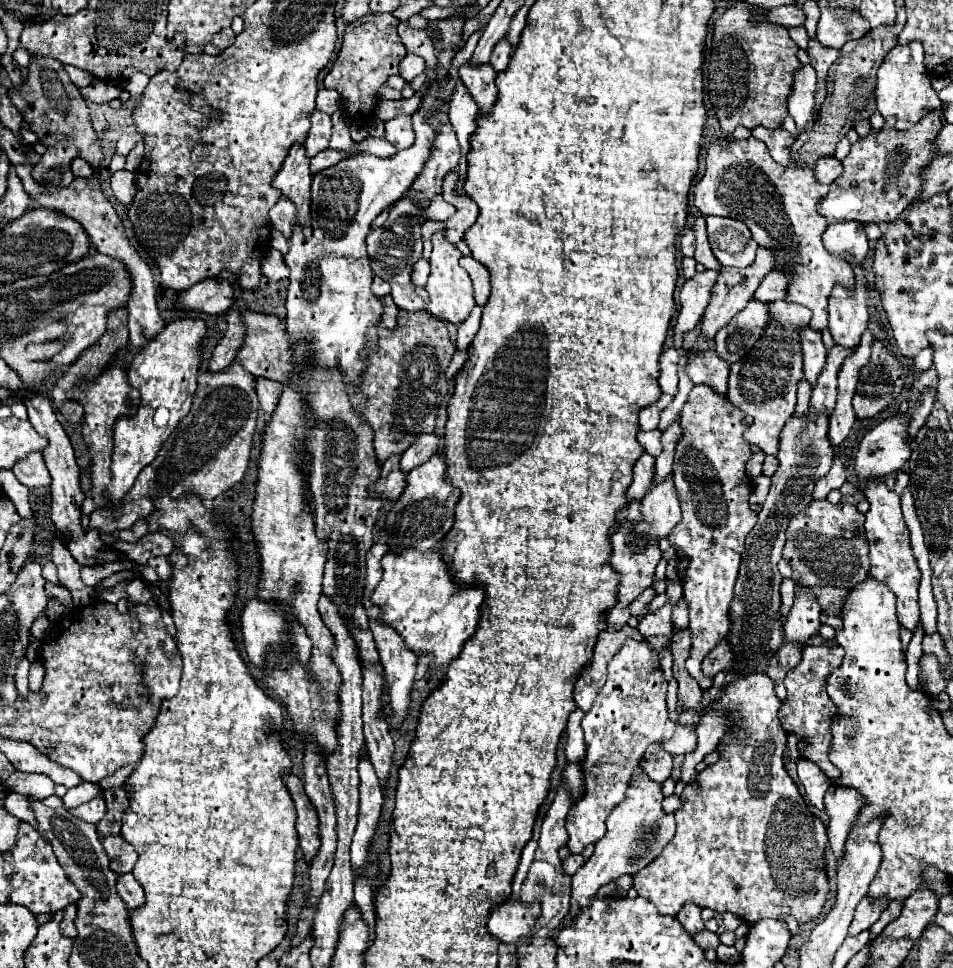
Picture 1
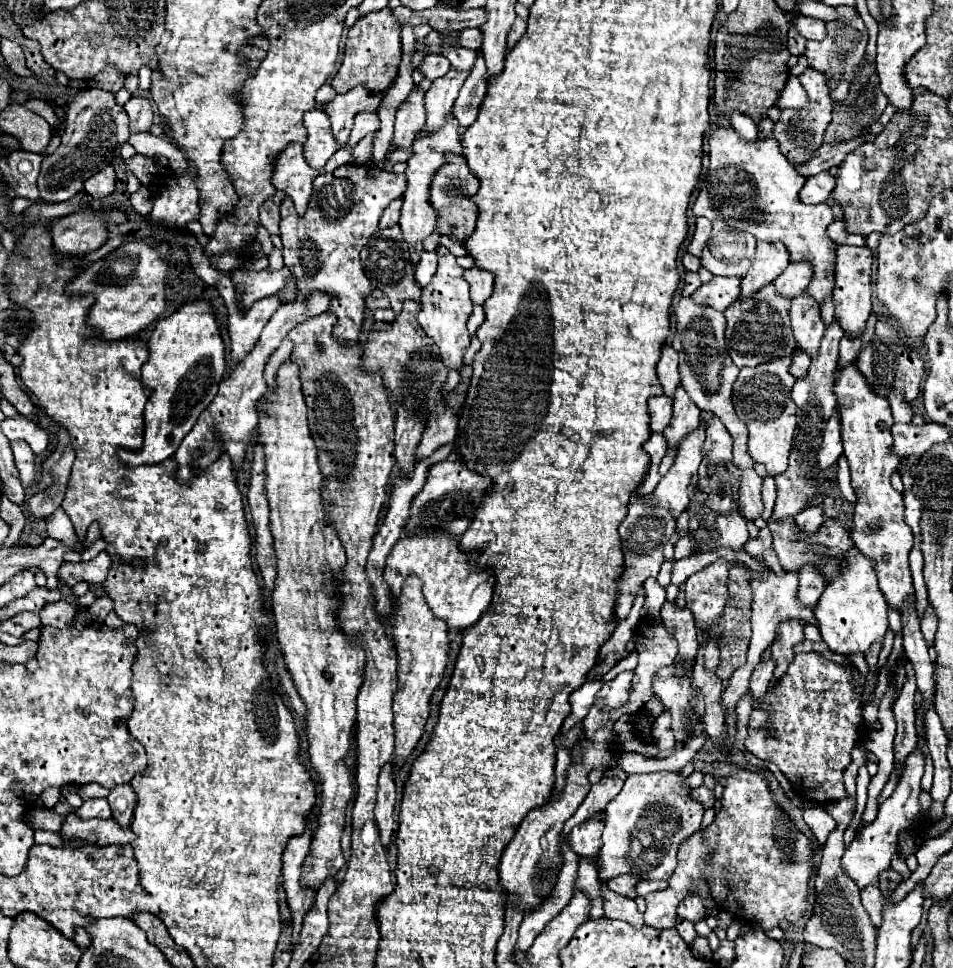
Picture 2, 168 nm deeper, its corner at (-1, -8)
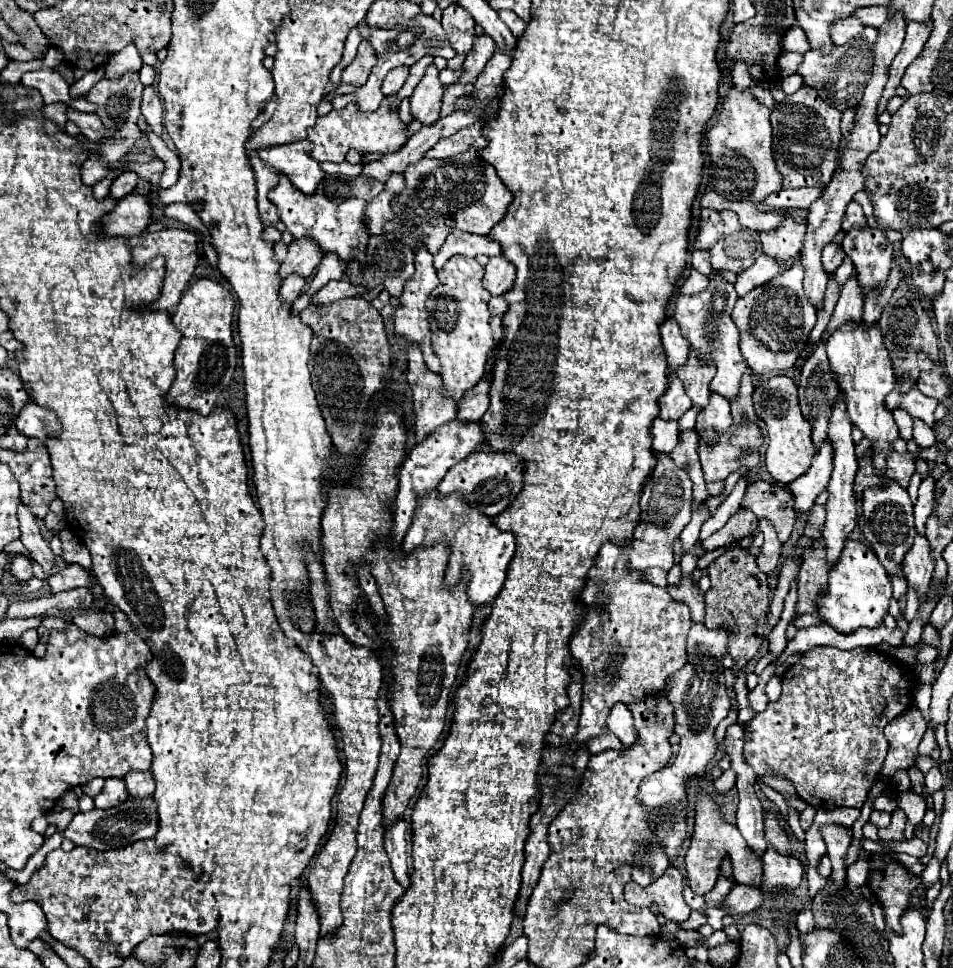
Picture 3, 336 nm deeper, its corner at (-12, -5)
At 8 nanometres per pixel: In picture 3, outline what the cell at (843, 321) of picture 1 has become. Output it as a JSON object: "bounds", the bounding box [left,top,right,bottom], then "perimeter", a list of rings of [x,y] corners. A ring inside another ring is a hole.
{"bounds":[842,226,892,294],"perimeter":[[[854,226],[846,234],[842,248],[854,262],[864,294],[886,282],[892,266],[892,244],[886,238],[886,230]]]}

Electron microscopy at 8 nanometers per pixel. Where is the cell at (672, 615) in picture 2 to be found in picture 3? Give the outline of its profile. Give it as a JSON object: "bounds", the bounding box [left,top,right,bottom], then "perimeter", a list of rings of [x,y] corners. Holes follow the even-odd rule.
{"bounds":[666,576,704,622],"perimeter":[[[682,576],[678,584],[666,586],[666,588],[668,588],[668,592],[670,592],[670,596],[674,600],[680,600],[680,602],[690,606],[694,622],[702,622],[704,620],[704,596],[698,594],[700,592],[698,582],[694,582],[692,576]]]}

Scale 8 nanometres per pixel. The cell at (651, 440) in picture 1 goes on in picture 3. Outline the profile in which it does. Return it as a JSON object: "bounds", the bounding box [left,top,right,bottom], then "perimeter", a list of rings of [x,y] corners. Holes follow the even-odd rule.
{"bounds":[652,418,678,454],"perimeter":[[[656,418],[652,422],[652,448],[668,454],[676,444],[678,444],[678,424]]]}

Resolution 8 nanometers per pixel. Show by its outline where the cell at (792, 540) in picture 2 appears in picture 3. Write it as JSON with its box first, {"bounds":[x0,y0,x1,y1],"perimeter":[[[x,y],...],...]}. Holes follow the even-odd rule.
{"bounds":[740,480,794,542],"perimeter":[[[754,480],[744,492],[740,508],[754,512],[758,520],[770,520],[780,542],[790,538],[794,526],[794,500],[788,488],[776,486],[772,480]]]}

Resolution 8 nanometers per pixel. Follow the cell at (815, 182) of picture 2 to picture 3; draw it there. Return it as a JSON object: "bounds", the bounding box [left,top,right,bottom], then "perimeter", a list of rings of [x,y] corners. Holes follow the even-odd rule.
{"bounds":[756,188,824,212],"perimeter":[[[800,188],[800,190],[780,190],[766,196],[756,208],[760,212],[780,212],[788,208],[810,208],[814,200],[824,192],[824,188]]]}

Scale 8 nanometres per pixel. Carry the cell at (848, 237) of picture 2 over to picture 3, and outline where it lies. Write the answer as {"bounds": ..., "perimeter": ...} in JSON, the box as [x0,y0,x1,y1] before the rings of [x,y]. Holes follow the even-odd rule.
{"bounds":[842,202,866,230],"perimeter":[[[850,202],[848,204],[848,208],[846,208],[846,214],[844,214],[844,220],[842,220],[842,230],[850,230],[850,228],[854,228],[854,226],[860,226],[860,224],[864,224],[866,222],[866,216],[864,216],[864,212],[862,212],[862,206],[858,204],[858,202]]]}

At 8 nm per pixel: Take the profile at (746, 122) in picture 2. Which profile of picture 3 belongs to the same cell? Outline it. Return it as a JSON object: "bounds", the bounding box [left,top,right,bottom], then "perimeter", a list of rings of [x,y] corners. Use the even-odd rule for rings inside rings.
{"bounds":[731,61,752,90],"perimeter":[[[736,61],[731,70],[732,82],[738,90],[749,88],[752,77],[743,61]]]}

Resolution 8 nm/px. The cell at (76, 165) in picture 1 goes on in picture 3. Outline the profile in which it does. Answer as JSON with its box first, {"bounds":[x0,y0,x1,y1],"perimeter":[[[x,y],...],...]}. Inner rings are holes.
{"bounds":[110,172,138,200],"perimeter":[[[122,172],[114,182],[112,182],[112,188],[110,188],[110,196],[114,196],[114,200],[120,200],[124,198],[126,194],[130,194],[138,184],[138,176],[134,172]]]}

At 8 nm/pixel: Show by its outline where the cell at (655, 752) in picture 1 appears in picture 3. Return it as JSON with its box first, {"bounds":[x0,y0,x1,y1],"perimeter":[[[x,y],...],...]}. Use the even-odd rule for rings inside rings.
{"bounds":[606,704,636,746],"perimeter":[[[614,704],[614,706],[612,706],[606,724],[608,724],[608,728],[620,738],[620,742],[622,742],[624,746],[634,744],[634,740],[636,740],[634,720],[632,720],[632,714],[626,710],[624,704]]]}

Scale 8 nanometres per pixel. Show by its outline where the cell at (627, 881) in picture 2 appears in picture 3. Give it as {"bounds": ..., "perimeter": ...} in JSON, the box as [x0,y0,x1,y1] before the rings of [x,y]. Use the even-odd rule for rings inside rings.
{"bounds":[624,866,692,920],"perimeter":[[[670,866],[660,880],[652,882],[648,888],[640,888],[636,882],[630,882],[624,888],[624,898],[634,906],[644,908],[656,908],[658,914],[662,914],[666,920],[688,920],[692,908],[686,904],[684,896],[684,876],[678,872],[678,868]]]}

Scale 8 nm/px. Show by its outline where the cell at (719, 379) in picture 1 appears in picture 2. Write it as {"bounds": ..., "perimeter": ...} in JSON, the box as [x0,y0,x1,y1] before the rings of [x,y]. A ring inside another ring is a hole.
{"bounds":[673,297,763,519],"perimeter":[[[683,297],[675,307],[677,317],[677,333],[673,337],[673,349],[679,351],[679,373],[681,373],[681,387],[689,393],[693,403],[699,409],[715,413],[727,431],[733,437],[733,465],[741,471],[741,487],[739,487],[739,509],[745,519],[757,519],[763,513],[761,503],[761,483],[763,479],[755,473],[755,461],[747,453],[747,427],[737,419],[733,403],[731,403],[731,387],[739,375],[739,369],[727,355],[725,347],[725,317],[723,313],[709,311],[705,307],[697,307],[691,297]],[[679,343],[685,343],[679,347]],[[693,343],[693,345],[691,345]]]}

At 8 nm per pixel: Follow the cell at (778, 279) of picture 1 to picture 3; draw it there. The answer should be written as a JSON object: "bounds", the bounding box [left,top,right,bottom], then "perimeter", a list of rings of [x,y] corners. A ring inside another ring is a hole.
{"bounds":[822,242,846,274],"perimeter":[[[830,242],[830,244],[824,248],[824,252],[822,252],[822,264],[824,264],[824,270],[826,270],[828,274],[834,272],[834,270],[842,264],[844,256],[846,256],[846,254],[844,254],[842,246]]]}

